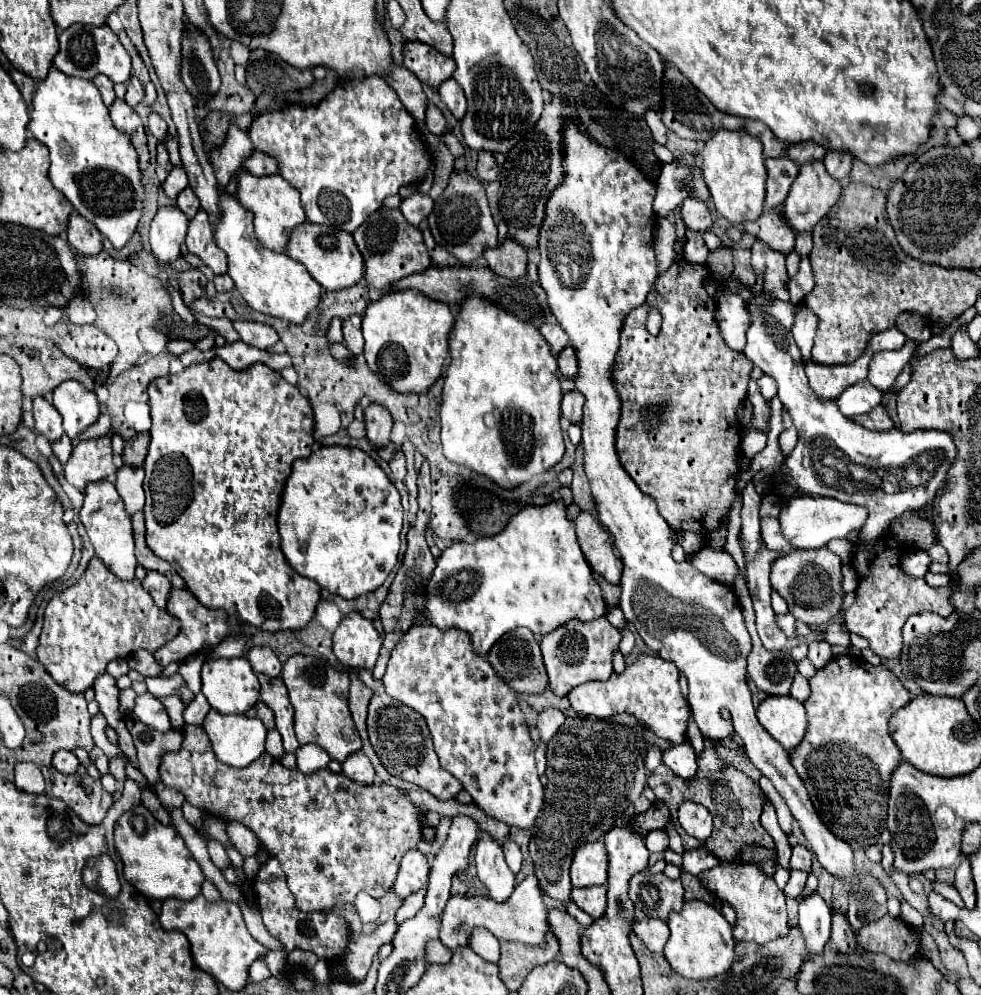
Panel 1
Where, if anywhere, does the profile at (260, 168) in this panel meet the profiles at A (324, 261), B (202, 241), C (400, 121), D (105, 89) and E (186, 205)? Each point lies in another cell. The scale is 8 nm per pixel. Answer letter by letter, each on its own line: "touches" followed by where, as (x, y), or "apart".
A: apart
B: apart
C: touches (269, 155)
D: apart
E: apart

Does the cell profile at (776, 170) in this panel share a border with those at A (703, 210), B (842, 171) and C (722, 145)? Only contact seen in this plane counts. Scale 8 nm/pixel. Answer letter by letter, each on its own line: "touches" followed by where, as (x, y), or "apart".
A: apart
B: apart
C: touches (765, 183)

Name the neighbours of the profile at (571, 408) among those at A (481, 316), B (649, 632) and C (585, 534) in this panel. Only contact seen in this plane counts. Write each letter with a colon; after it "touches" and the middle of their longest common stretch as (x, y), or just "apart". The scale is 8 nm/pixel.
A: touches (560, 404)
B: touches (583, 404)
C: apart

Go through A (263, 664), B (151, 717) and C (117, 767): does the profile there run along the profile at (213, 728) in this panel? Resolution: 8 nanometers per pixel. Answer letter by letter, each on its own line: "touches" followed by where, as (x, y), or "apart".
A: apart
B: apart
C: apart

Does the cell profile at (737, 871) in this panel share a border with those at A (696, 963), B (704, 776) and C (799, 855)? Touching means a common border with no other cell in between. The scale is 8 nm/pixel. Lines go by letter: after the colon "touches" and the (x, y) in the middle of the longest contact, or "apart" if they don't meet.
A: touches (732, 934)
B: touches (731, 864)
C: apart

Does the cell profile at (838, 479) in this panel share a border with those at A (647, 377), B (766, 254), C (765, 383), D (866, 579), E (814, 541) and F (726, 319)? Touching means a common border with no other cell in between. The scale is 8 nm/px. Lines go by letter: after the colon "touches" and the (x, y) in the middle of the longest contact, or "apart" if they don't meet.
A: touches (747, 359)
B: touches (783, 301)
C: touches (774, 381)
D: touches (869, 542)
E: touches (840, 501)
F: touches (748, 327)

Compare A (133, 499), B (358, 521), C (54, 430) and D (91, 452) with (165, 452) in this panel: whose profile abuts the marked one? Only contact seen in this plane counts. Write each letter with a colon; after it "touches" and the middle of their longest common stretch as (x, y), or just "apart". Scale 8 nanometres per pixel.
A: touches (143, 488)
B: touches (279, 532)
C: apart
D: apart

